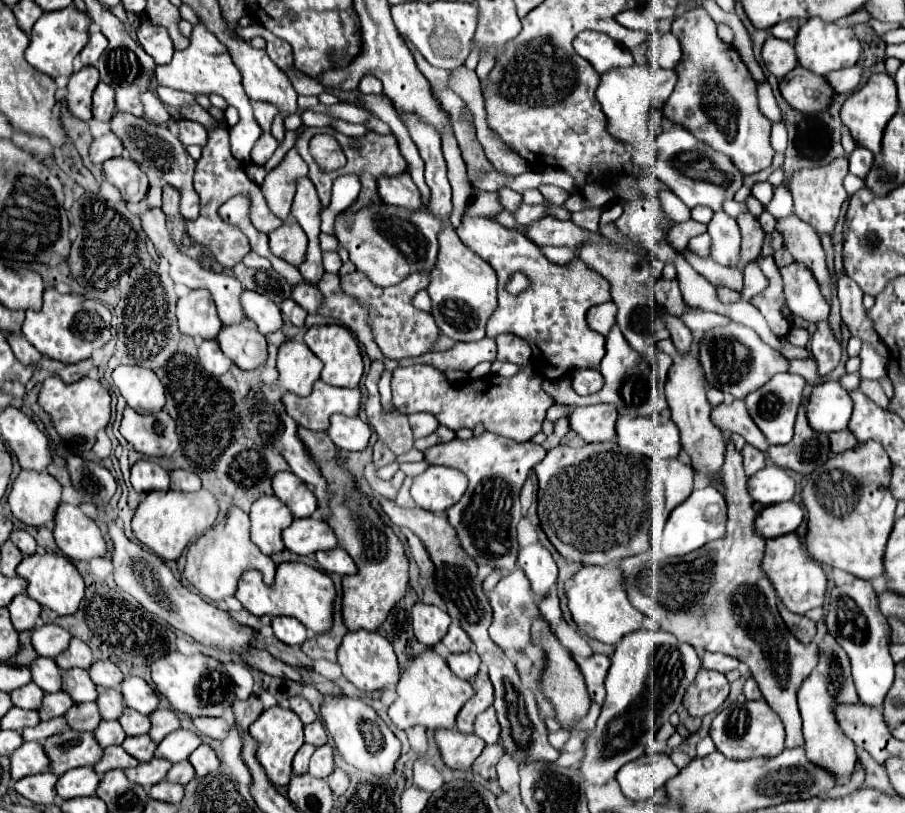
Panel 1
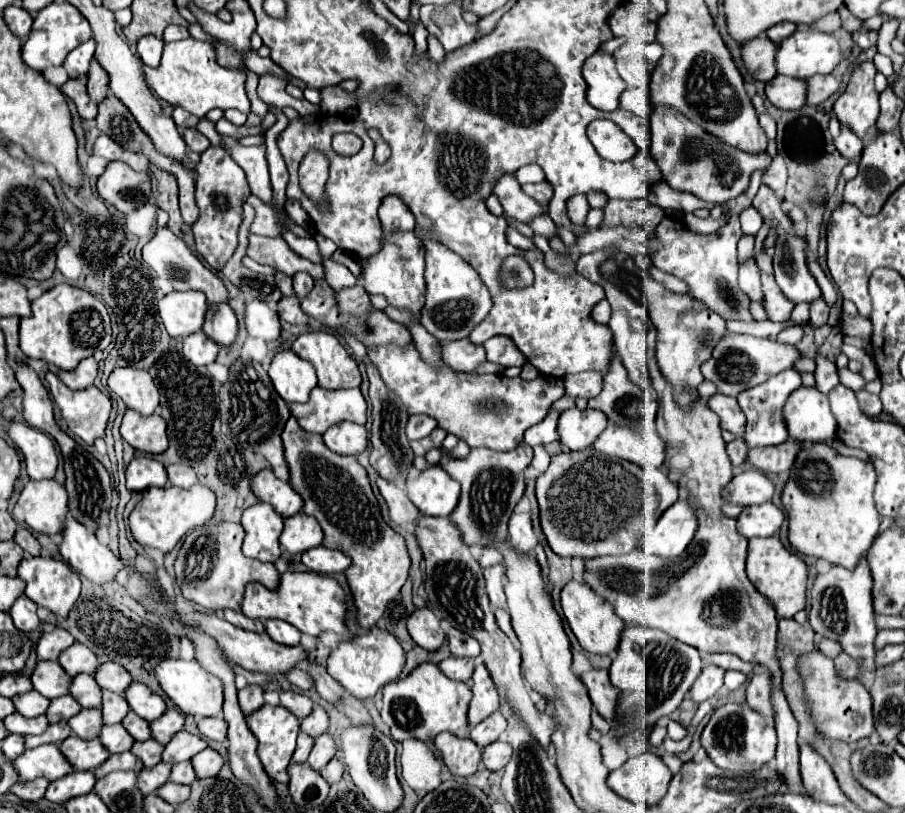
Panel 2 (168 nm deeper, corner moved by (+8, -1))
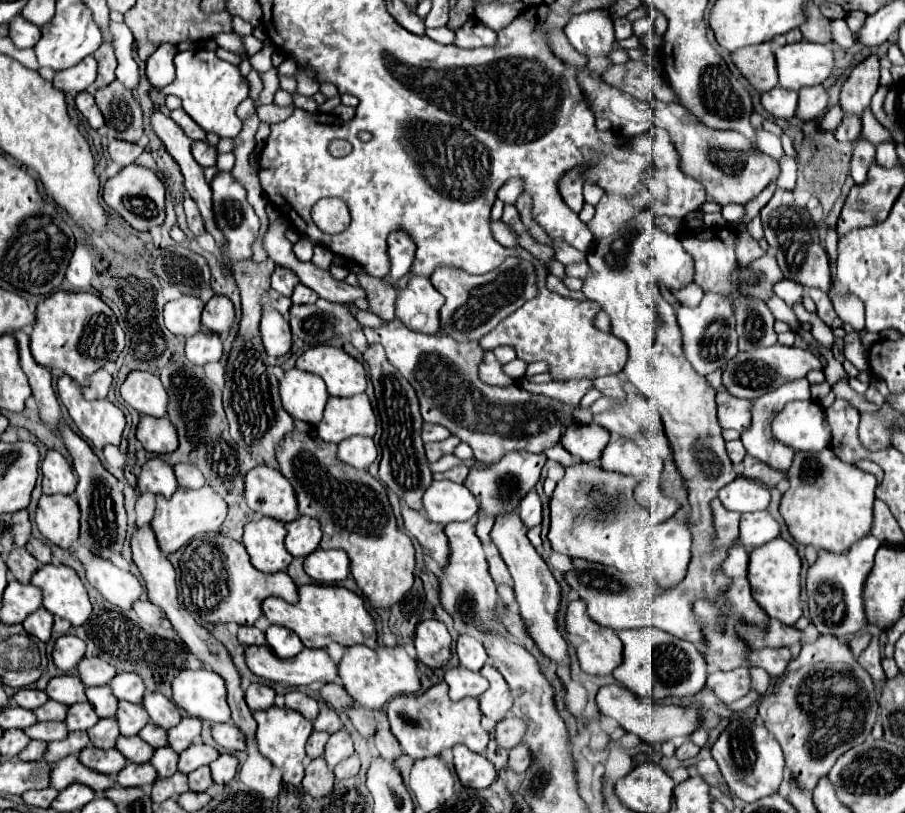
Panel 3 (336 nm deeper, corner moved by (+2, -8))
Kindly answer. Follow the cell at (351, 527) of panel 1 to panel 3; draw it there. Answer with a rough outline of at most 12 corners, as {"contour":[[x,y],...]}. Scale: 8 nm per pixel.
{"contour":[[294,421],[276,459],[374,609],[414,583],[384,485]]}

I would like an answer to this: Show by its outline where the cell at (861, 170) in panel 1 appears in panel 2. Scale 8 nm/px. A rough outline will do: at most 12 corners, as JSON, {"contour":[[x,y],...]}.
{"contour":[[842,126],[834,140],[840,154],[850,162],[858,162],[862,154],[862,140]]}

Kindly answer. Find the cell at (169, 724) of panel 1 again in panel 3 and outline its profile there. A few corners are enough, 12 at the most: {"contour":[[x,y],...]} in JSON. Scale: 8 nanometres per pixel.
{"contour":[[184,717],[168,731],[168,745],[182,753],[200,737],[202,721]]}

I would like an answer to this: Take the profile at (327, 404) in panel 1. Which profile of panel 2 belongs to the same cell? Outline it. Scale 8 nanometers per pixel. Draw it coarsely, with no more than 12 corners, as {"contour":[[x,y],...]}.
{"contour":[[314,388],[306,404],[290,404],[306,432],[338,422],[366,424],[360,388]]}

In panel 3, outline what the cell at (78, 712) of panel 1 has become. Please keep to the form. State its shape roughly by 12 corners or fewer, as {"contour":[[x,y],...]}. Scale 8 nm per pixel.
{"contour":[[100,719],[88,729],[98,749],[112,749],[118,739],[116,719]]}

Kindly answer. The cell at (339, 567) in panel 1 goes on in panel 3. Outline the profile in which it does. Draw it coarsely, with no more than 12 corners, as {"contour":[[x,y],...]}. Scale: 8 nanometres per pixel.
{"contour":[[316,549],[304,571],[318,583],[350,575],[346,551]]}

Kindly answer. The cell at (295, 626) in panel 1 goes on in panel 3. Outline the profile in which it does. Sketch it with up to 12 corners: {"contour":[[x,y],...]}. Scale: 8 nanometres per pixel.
{"contour":[[268,627],[266,641],[278,657],[294,657],[304,649],[294,631]]}

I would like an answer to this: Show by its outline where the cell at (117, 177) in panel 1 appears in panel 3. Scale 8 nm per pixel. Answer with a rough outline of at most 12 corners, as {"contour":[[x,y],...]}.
{"contour":[[130,165],[102,197],[134,229],[164,223],[166,189]]}

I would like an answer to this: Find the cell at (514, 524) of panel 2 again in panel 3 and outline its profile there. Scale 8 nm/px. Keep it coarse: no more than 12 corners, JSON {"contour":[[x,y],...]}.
{"contour":[[534,489],[520,503],[526,529],[542,523],[542,505]]}

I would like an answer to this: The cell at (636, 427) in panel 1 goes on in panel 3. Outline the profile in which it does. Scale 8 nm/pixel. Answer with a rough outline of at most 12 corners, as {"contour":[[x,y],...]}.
{"contour":[[612,437],[600,467],[644,479],[648,461],[624,437]]}

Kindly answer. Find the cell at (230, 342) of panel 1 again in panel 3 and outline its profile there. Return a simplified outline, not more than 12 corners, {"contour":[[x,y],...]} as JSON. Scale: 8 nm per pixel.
{"contour":[[214,295],[202,313],[202,325],[214,333],[230,333],[234,305]]}

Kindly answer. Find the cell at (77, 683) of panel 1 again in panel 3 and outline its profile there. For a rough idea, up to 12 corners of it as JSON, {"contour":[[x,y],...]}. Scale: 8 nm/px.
{"contour":[[108,685],[88,687],[98,717],[114,717],[118,699]]}

